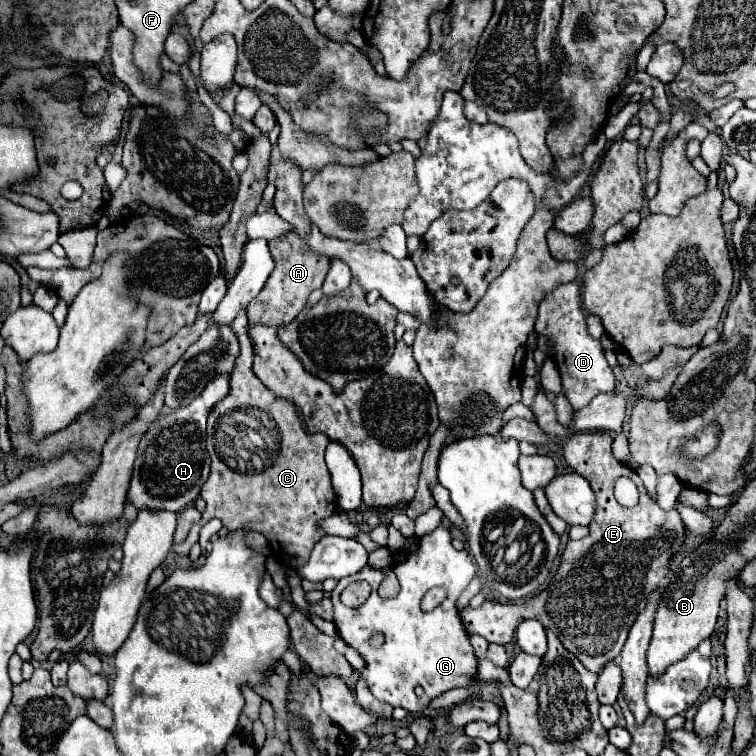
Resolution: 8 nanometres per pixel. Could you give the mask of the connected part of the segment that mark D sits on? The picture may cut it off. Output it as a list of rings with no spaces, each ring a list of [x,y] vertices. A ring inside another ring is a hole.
[[[568,282],[546,294],[538,308],[536,332],[546,334],[552,340],[550,356],[558,364],[562,376],[562,390],[566,390],[566,396],[572,406],[586,406],[594,396],[602,392],[614,392],[614,372],[604,358],[600,342],[594,340],[586,330],[584,312],[580,306],[580,288],[576,282]]]

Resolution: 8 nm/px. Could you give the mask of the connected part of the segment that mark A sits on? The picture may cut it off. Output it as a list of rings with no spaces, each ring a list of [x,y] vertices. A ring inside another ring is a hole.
[[[296,232],[272,238],[268,244],[276,268],[270,274],[262,292],[248,304],[248,320],[250,324],[262,324],[262,326],[284,326],[300,314],[308,294],[316,288],[322,288],[322,282],[330,270],[330,260],[326,256],[312,254],[312,250],[304,246],[304,242]]]

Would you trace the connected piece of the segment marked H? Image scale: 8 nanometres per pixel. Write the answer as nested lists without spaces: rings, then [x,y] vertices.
[[[216,376],[192,404],[162,414],[150,426],[150,430],[140,440],[134,474],[126,496],[126,500],[136,510],[148,508],[178,512],[198,498],[202,484],[210,474],[210,456],[206,450],[206,420],[212,406],[228,396],[228,390],[228,376]]]

